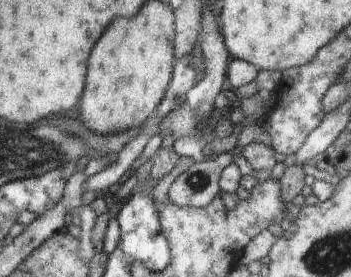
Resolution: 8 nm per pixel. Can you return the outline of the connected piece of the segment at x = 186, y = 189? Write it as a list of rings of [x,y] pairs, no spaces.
[[[236,146],[229,152],[223,152],[214,160],[204,159],[195,162],[182,172],[172,183],[168,193],[168,202],[181,207],[205,207],[220,196],[219,185],[223,170],[234,163],[234,156],[240,155],[243,147]]]

